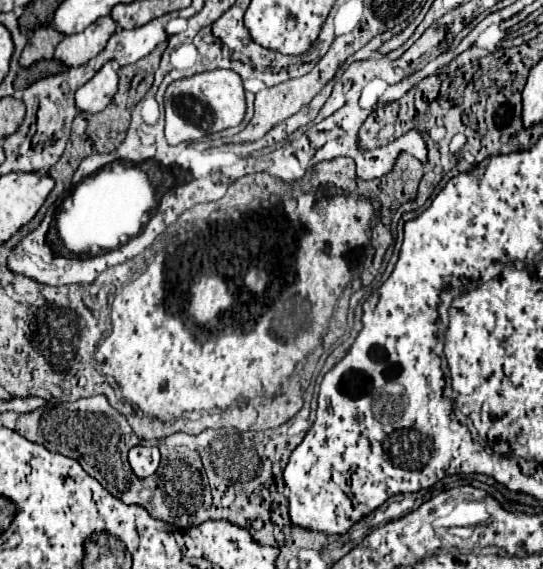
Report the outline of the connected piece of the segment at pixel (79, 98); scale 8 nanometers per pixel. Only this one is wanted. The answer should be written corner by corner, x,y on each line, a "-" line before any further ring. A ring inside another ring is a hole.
107,62
87,84
75,92
75,106
81,112
97,114
107,108
117,92
117,72
111,62

